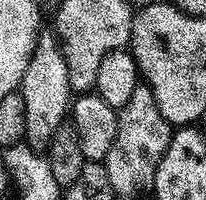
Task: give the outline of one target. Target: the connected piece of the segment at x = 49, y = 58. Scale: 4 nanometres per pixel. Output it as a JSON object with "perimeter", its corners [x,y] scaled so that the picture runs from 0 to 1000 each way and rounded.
{"perimeter":[[[194,165],[170,205],[170,255],[141,300],[141,340],[121,340],[121,380],[102,465],[121,500],[121,695],[131,725],[209,760],[257,700],[257,660],[311,625],[354,505],[354,455],[335,420],[335,340],[316,320],[306,245],[262,165]]]}

